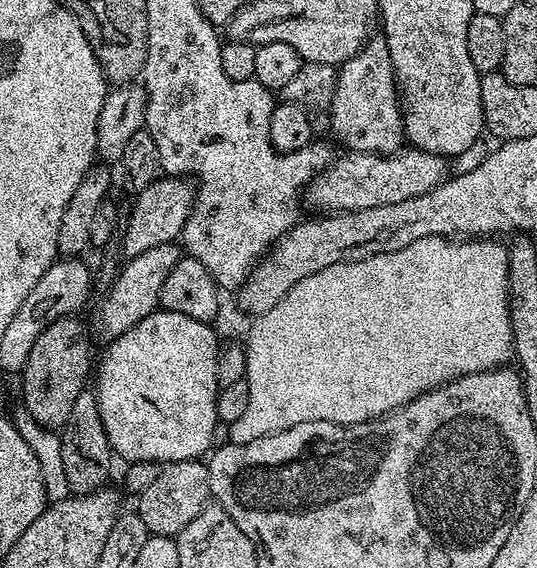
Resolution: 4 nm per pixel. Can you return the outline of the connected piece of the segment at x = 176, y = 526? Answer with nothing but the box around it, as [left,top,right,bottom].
[135,459,210,537]

